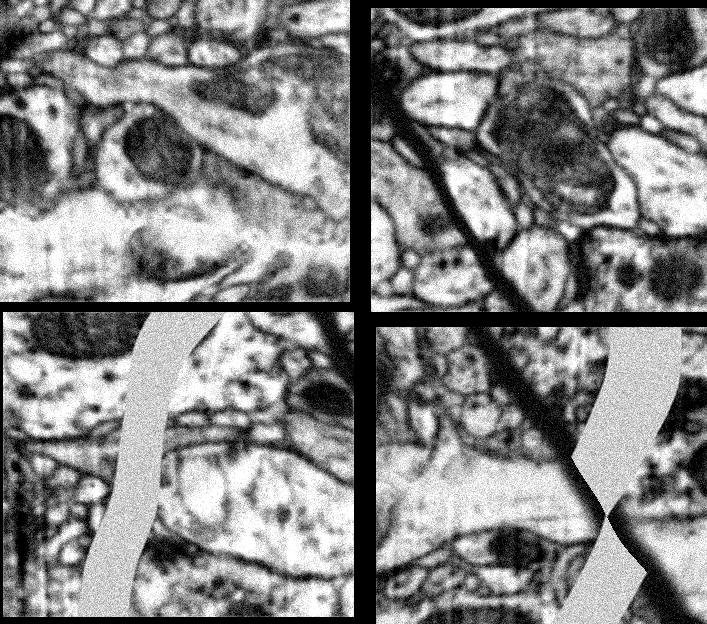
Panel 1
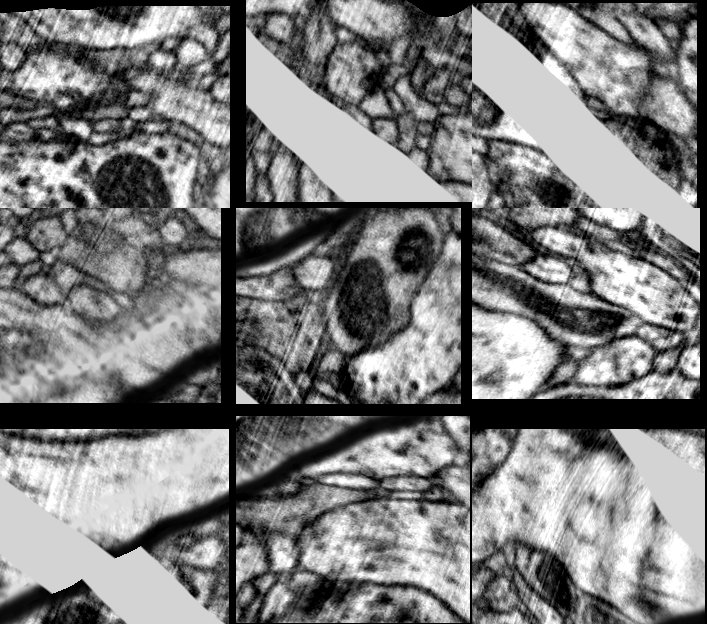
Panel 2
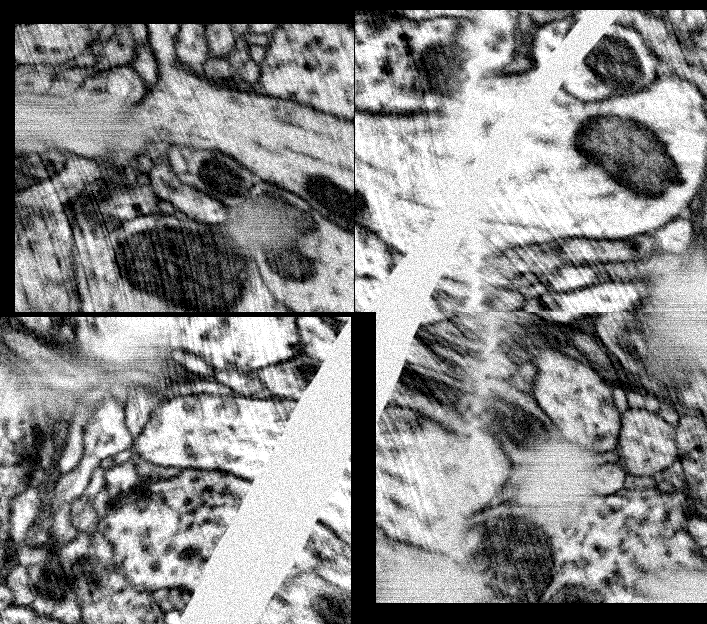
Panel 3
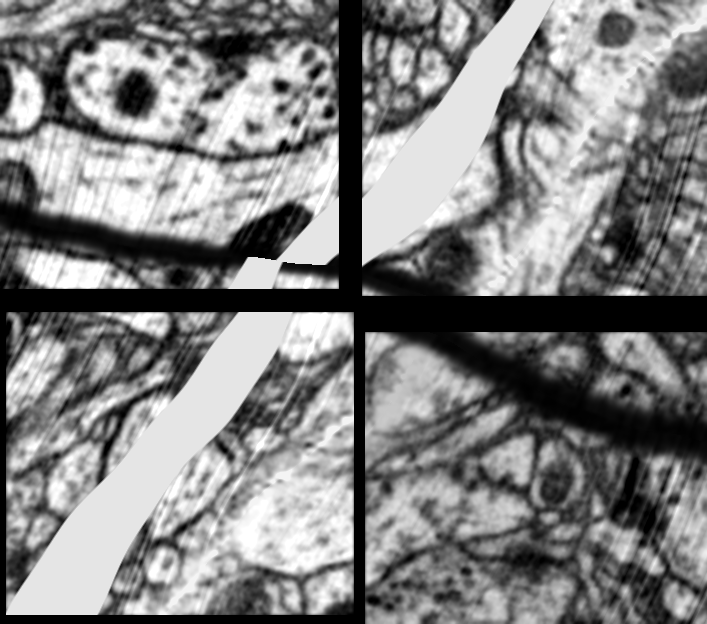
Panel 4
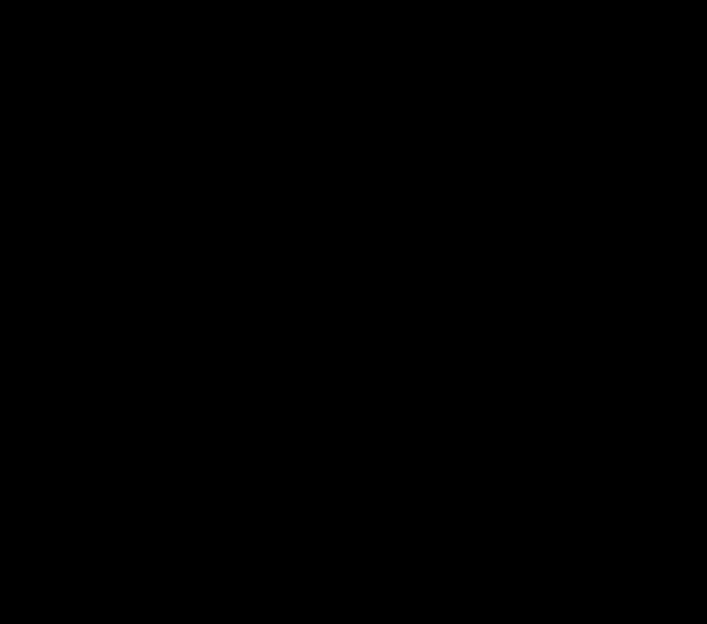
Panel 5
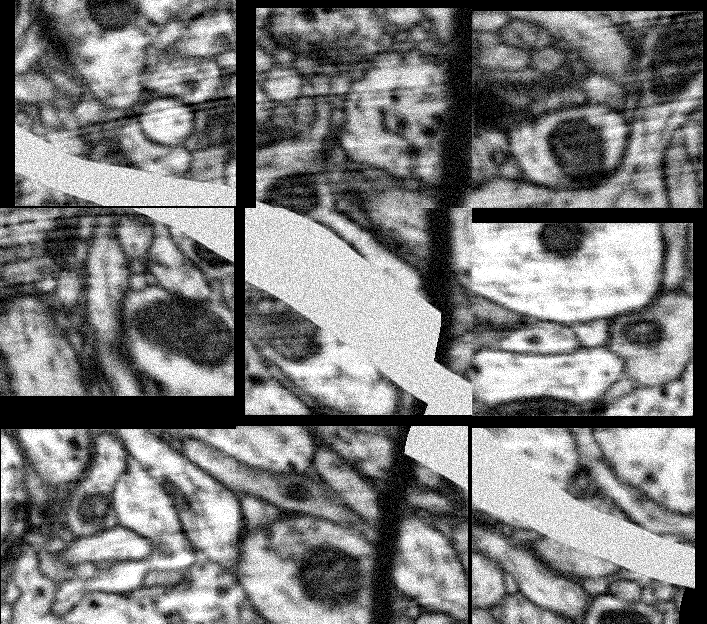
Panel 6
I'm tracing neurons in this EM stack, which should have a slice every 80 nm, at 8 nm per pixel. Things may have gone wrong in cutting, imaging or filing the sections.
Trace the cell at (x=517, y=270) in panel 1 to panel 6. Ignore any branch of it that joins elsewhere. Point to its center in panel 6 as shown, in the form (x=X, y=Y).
(x=482, y=578)

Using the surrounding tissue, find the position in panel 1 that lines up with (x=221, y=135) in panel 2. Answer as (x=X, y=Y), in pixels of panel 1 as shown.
(x=97, y=93)

